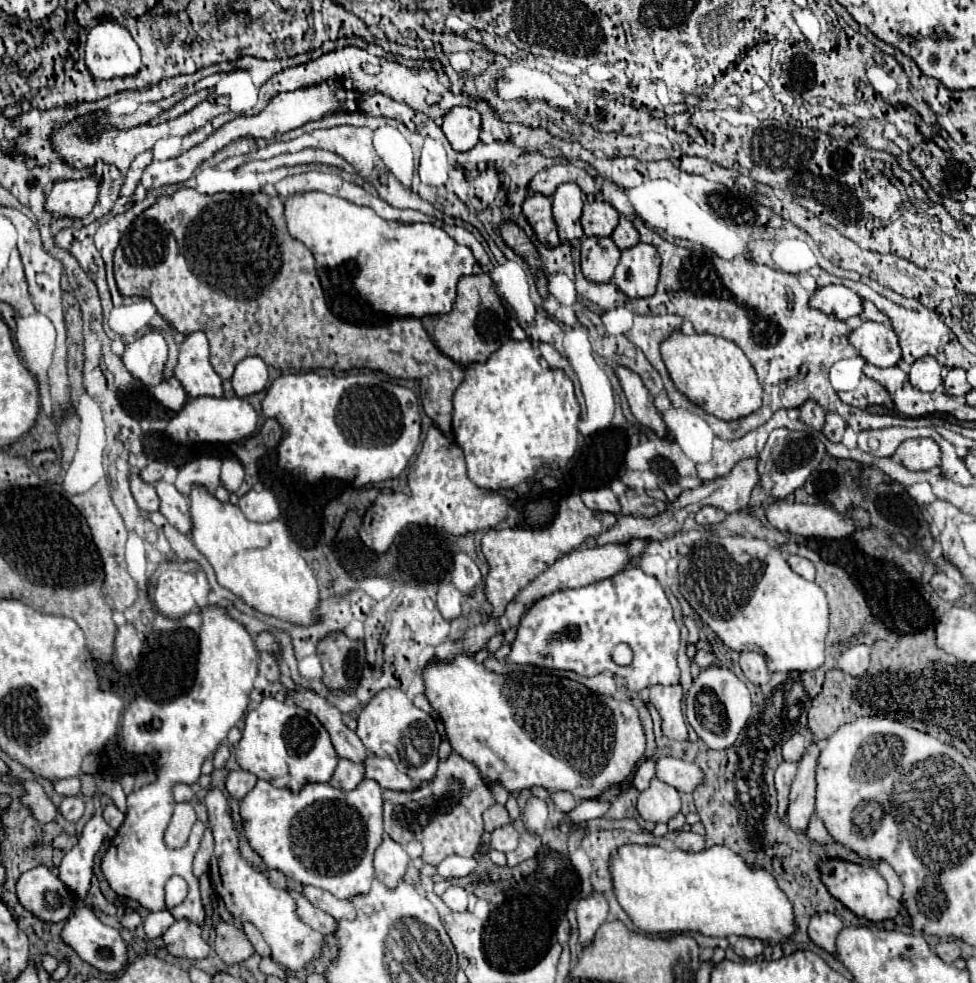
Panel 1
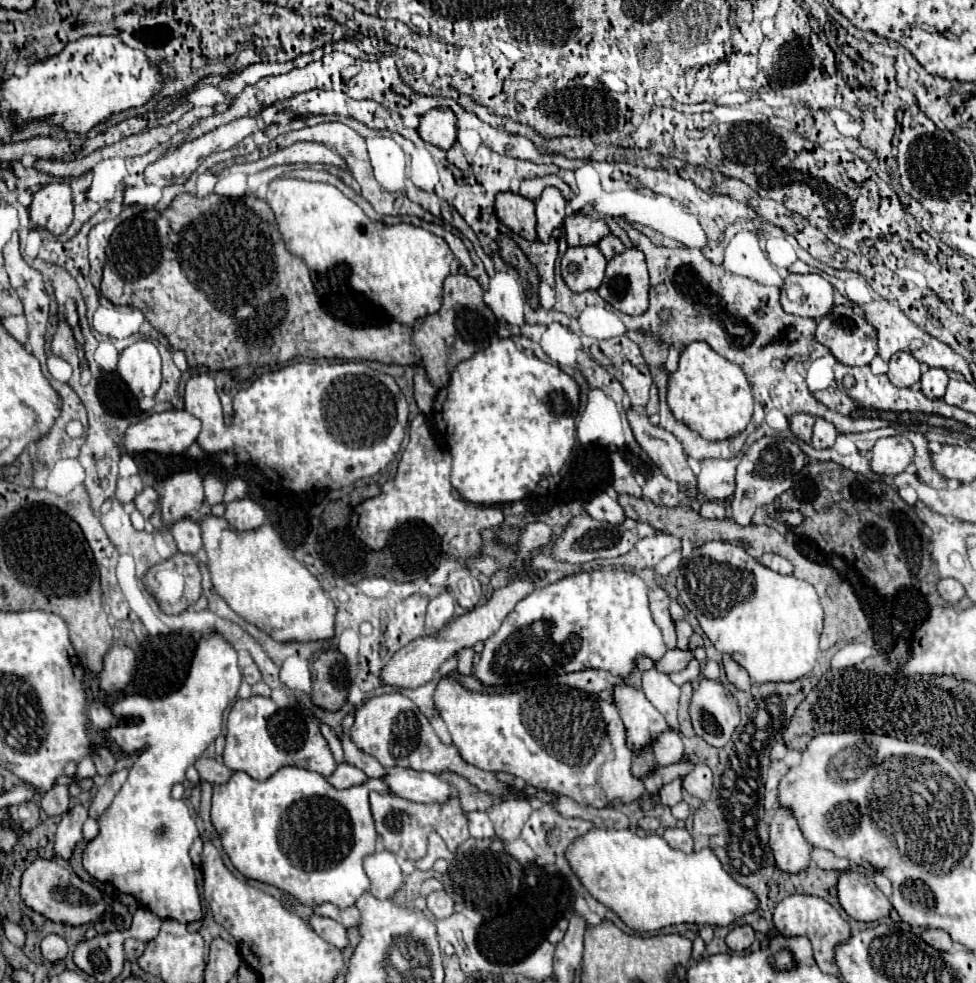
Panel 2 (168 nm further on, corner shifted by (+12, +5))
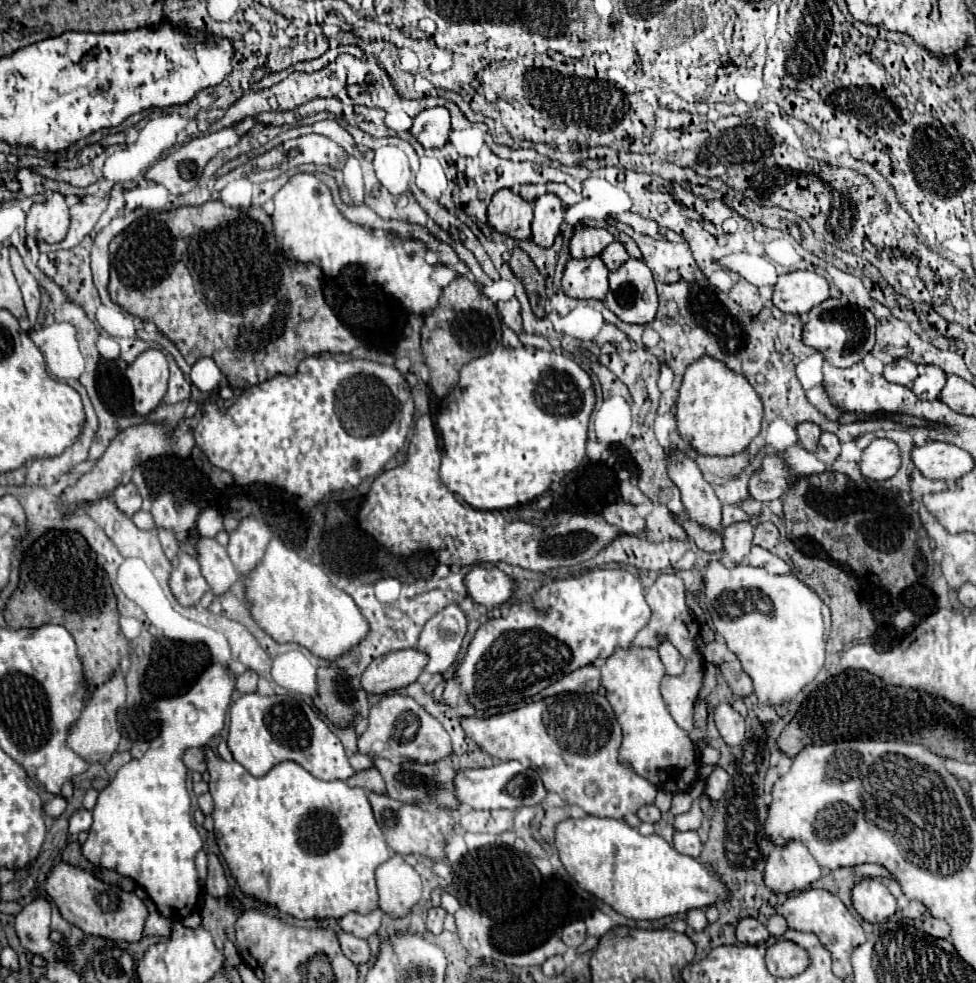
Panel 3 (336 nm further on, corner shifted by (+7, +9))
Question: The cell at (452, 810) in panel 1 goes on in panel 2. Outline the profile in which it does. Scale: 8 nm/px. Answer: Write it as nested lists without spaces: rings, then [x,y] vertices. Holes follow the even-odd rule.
[[[372,791],[370,793],[370,807],[372,807],[372,815],[376,821],[376,831],[382,837],[382,845],[404,857],[404,859],[412,859],[418,861],[426,855],[428,849],[428,835],[432,831],[436,831],[446,847],[450,851],[454,851],[462,841],[466,841],[470,837],[468,833],[468,819],[460,807],[460,799],[458,797],[450,797],[444,803],[430,803],[430,805],[422,805],[422,803],[412,803],[394,795],[382,795]]]

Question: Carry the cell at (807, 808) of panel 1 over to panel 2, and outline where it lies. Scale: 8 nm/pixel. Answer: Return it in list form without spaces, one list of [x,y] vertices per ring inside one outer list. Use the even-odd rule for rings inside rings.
[[[780,805],[770,823],[770,845],[776,865],[786,873],[798,873],[810,865],[810,845],[806,843],[790,807]]]

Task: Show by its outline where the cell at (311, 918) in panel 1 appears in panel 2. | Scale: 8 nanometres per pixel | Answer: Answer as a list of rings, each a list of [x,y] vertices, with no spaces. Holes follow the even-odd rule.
[[[312,915],[312,917],[308,917],[308,925],[320,937],[324,937],[328,943],[336,945],[338,949],[344,949],[348,945],[348,941],[346,941],[346,929],[340,923],[336,923],[334,919],[320,917],[320,915]]]

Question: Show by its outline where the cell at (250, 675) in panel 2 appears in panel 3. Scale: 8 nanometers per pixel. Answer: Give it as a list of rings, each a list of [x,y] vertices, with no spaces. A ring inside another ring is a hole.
[[[245,671],[243,675],[239,675],[235,689],[239,693],[253,693],[253,691],[257,691],[257,673],[255,671]]]

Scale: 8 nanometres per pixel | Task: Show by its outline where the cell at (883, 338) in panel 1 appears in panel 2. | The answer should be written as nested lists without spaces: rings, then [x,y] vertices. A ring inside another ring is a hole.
[[[846,305],[834,307],[832,313],[828,313],[826,317],[822,317],[822,321],[818,321],[816,339],[822,345],[826,345],[830,353],[844,365],[868,365],[878,353],[876,329],[864,319],[864,315],[858,315],[852,307]]]

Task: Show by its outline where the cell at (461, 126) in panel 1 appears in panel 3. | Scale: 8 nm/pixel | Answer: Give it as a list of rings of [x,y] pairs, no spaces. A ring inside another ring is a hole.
[[[433,107],[421,111],[411,125],[411,135],[427,147],[443,147],[449,141],[451,117],[445,107]]]

